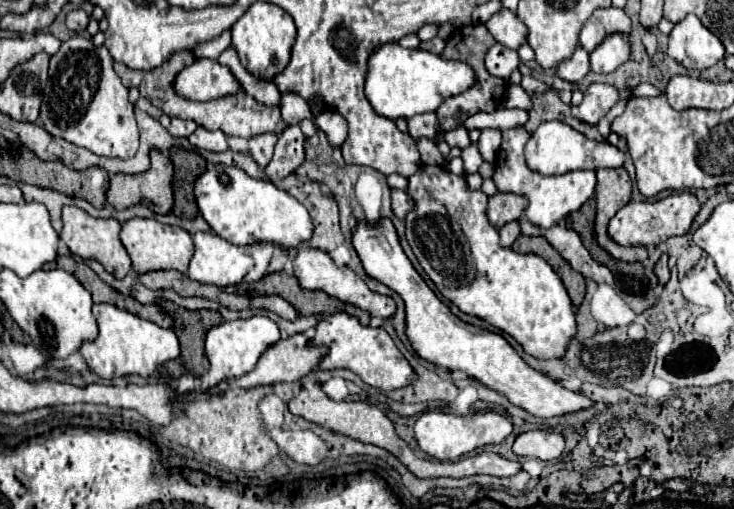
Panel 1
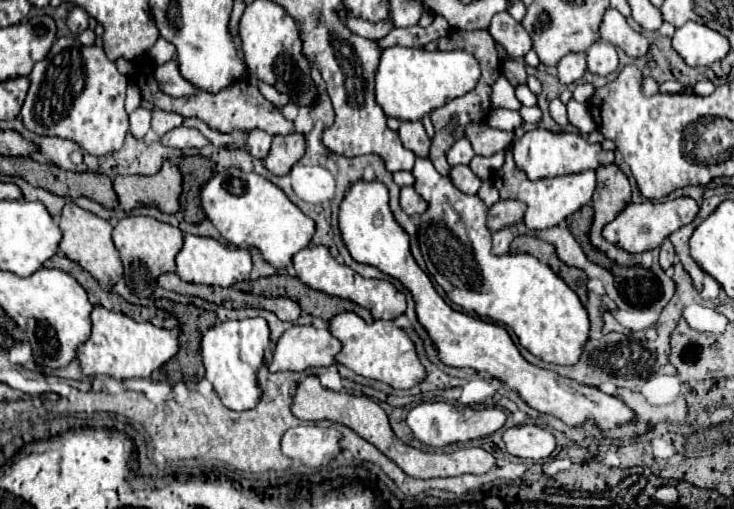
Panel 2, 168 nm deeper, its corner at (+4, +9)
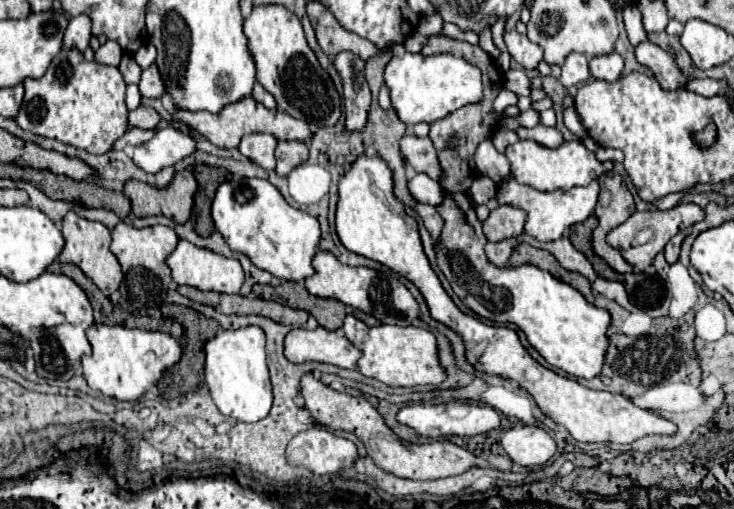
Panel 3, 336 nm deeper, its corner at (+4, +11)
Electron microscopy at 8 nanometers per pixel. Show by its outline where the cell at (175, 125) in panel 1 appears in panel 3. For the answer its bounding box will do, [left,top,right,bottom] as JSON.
[129,106,161,128]

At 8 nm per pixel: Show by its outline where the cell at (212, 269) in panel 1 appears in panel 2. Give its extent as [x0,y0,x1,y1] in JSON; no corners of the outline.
[175,234,251,288]

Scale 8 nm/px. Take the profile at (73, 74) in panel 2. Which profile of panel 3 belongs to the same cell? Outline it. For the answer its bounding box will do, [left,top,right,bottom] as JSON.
[17,48,127,154]

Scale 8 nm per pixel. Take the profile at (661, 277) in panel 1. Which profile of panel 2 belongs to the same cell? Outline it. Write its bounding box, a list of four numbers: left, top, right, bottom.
[659,240,675,270]

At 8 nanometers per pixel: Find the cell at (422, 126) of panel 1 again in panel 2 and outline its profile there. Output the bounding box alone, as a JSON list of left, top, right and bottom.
[397,120,431,158]

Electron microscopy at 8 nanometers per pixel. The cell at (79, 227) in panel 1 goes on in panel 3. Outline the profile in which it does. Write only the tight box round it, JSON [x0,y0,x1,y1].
[59,212,123,296]

